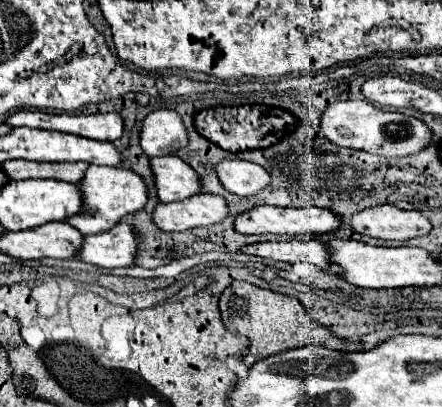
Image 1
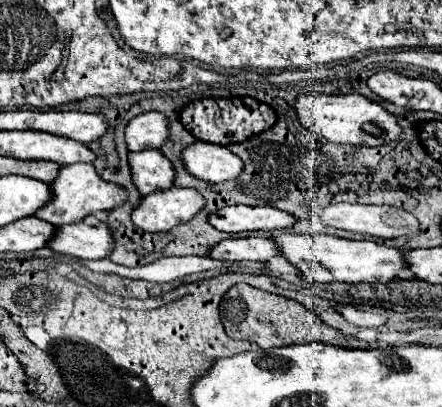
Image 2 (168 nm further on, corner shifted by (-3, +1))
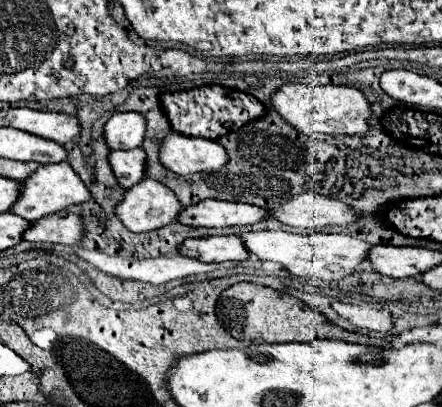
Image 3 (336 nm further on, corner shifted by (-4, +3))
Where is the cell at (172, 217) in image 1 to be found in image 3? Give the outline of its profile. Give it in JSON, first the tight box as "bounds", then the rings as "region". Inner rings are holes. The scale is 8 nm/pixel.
{"bounds":[116,178,182,232],"region":[[[146,178],[126,190],[124,202],[116,208],[116,216],[132,232],[150,232],[178,220],[180,210],[182,204],[168,186]]]}

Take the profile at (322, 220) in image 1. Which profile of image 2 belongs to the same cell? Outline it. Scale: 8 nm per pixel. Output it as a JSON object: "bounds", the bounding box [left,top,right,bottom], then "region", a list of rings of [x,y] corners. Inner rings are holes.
{"bounds":[209,206,295,232],"region":[[[225,206],[209,214],[209,222],[221,232],[247,232],[247,230],[275,230],[295,222],[287,212],[271,206]]]}

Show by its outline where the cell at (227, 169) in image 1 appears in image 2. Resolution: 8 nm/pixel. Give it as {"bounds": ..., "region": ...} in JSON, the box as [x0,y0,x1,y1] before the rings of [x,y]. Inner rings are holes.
{"bounds":[181,140,243,184],"region":[[[201,140],[183,148],[181,160],[191,176],[211,184],[233,180],[243,172],[243,162],[227,146],[217,146]]]}

